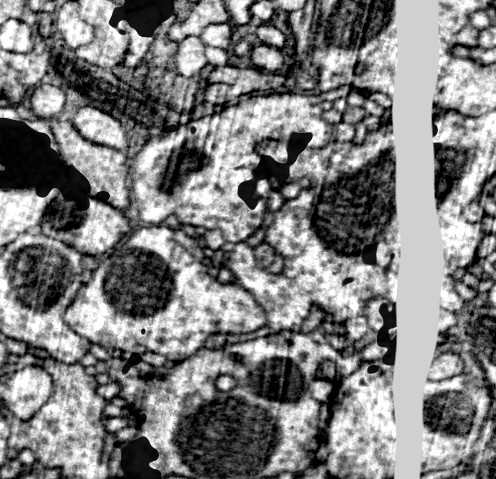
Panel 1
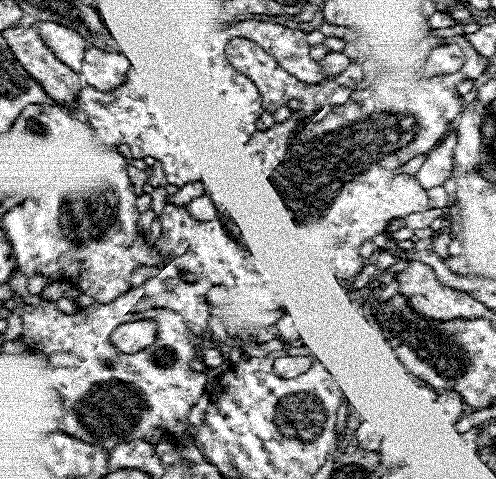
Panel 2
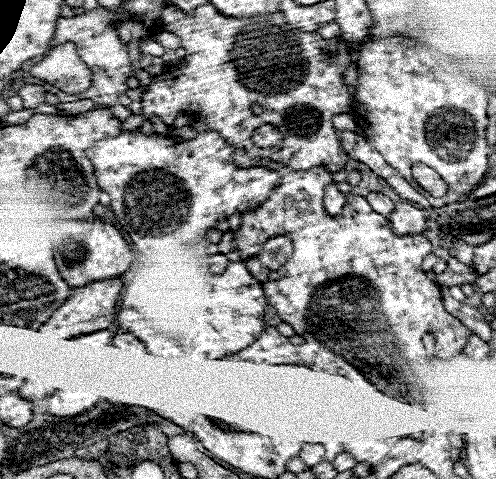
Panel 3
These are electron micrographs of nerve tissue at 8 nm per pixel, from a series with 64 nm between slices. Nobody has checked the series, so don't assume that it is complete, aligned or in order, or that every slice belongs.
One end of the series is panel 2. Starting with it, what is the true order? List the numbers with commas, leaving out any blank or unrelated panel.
2, 3, 1

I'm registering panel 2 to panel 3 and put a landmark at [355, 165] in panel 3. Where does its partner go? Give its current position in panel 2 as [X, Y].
[227, 338]

